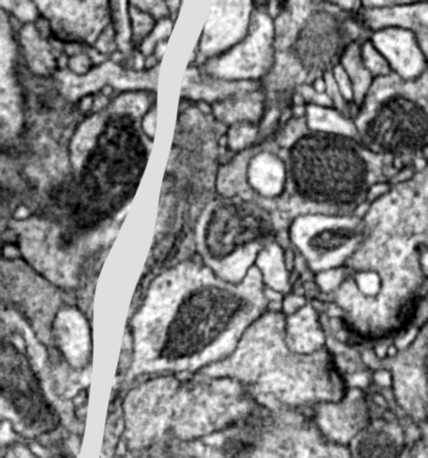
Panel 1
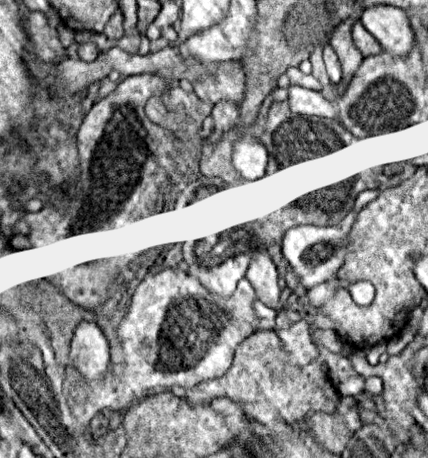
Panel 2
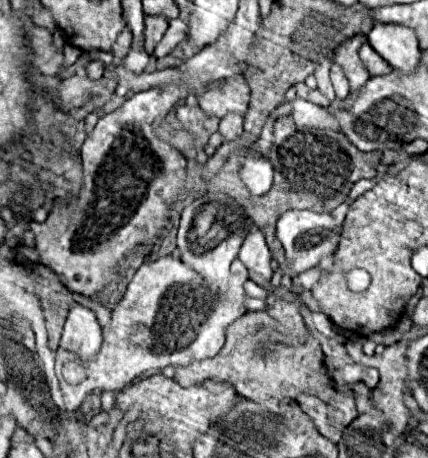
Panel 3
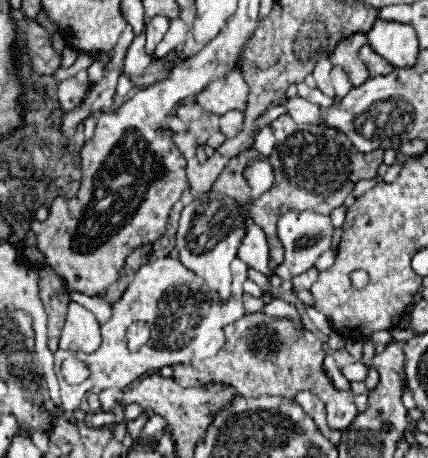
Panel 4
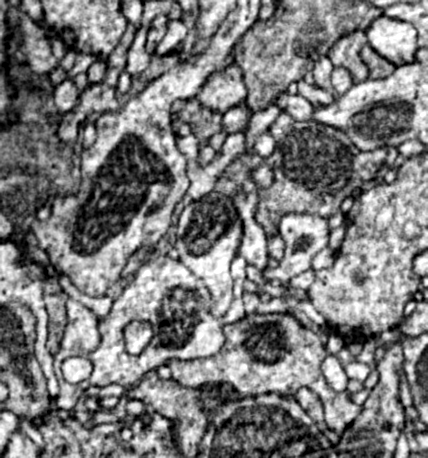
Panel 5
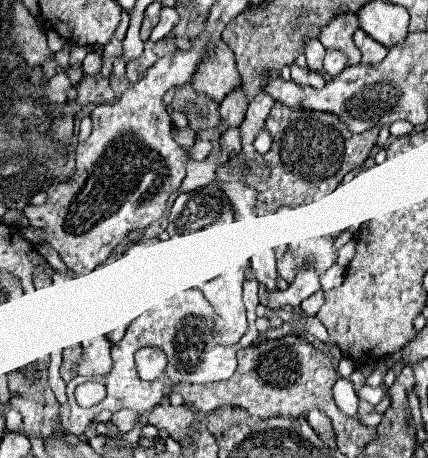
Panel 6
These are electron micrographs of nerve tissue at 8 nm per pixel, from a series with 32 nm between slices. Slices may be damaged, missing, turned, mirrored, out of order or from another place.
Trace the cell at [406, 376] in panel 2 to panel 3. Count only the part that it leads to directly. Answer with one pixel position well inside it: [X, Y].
[367, 446]

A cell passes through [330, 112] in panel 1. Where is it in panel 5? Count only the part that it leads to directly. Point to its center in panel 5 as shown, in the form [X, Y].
[300, 109]

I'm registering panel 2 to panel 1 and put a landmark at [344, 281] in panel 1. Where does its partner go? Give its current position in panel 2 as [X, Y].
[338, 293]

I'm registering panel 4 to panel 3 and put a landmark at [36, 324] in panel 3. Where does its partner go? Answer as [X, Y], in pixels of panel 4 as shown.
[36, 324]

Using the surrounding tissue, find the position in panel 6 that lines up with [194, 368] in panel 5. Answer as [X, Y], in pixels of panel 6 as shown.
[207, 393]

